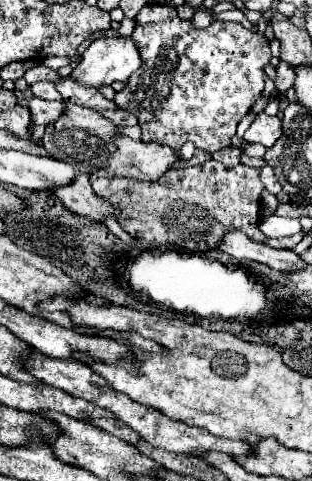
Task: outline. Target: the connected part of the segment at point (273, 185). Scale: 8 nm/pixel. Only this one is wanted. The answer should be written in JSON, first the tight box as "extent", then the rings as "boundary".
{"extent":[261,165,281,195],"boundary":[[[265,165],[265,167],[261,169],[261,181],[263,181],[265,189],[269,189],[273,195],[277,195],[277,193],[281,191],[281,185],[279,185],[279,181],[277,181],[271,165]]]}

